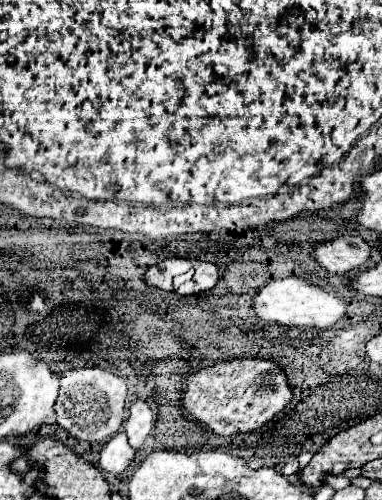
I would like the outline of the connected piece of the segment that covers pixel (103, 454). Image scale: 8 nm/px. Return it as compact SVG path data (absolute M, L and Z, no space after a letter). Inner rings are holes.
M116 433L108 439L104 449L100 451L100 469L112 475L120 475L134 459L136 451L128 445L126 433Z

